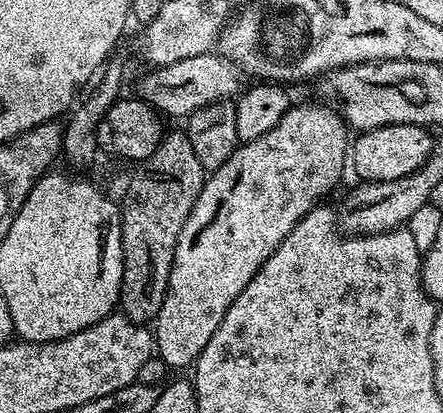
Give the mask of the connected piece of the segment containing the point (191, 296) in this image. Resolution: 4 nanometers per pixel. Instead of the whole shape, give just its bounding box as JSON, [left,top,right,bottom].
[154,102,350,368]

